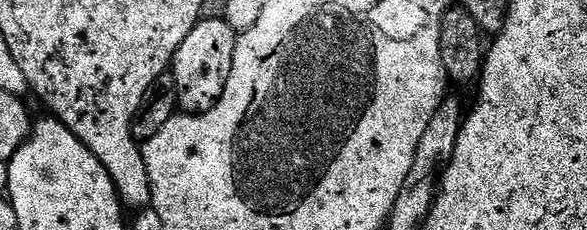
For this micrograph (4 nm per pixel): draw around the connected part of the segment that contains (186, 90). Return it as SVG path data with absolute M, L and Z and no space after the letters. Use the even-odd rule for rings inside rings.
M202 18L197 21L191 34L183 38L171 65L171 79L173 87L177 89L177 102L182 113L206 112L217 105L231 78L238 35L239 33L223 18Z

